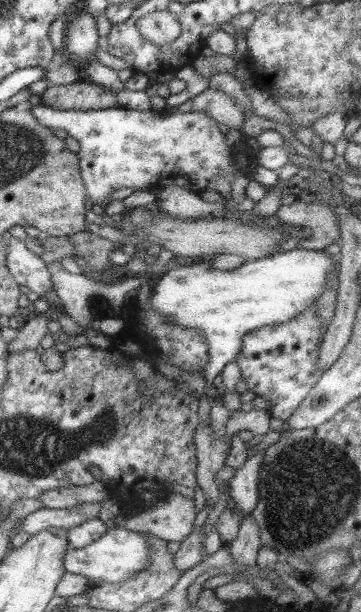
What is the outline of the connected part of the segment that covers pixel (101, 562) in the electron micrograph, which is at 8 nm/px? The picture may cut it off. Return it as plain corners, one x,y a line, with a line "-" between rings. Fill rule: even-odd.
109,525
104,536
100,537
96,542
89,543
89,545
81,549
67,549
62,559
65,572
80,575
92,583
119,583
123,581
123,579
131,577
134,573
139,573
139,571
149,563
149,550
145,542
145,537
147,537
147,535
147,532
136,533
128,531
120,526

